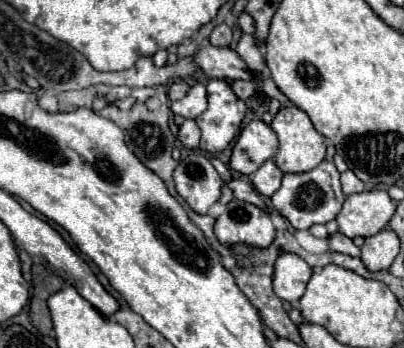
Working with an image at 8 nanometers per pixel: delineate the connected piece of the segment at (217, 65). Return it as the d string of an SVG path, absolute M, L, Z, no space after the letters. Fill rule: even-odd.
M203 46L193 54L195 66L209 78L219 80L251 80L253 74L247 70L245 62L231 48Z

